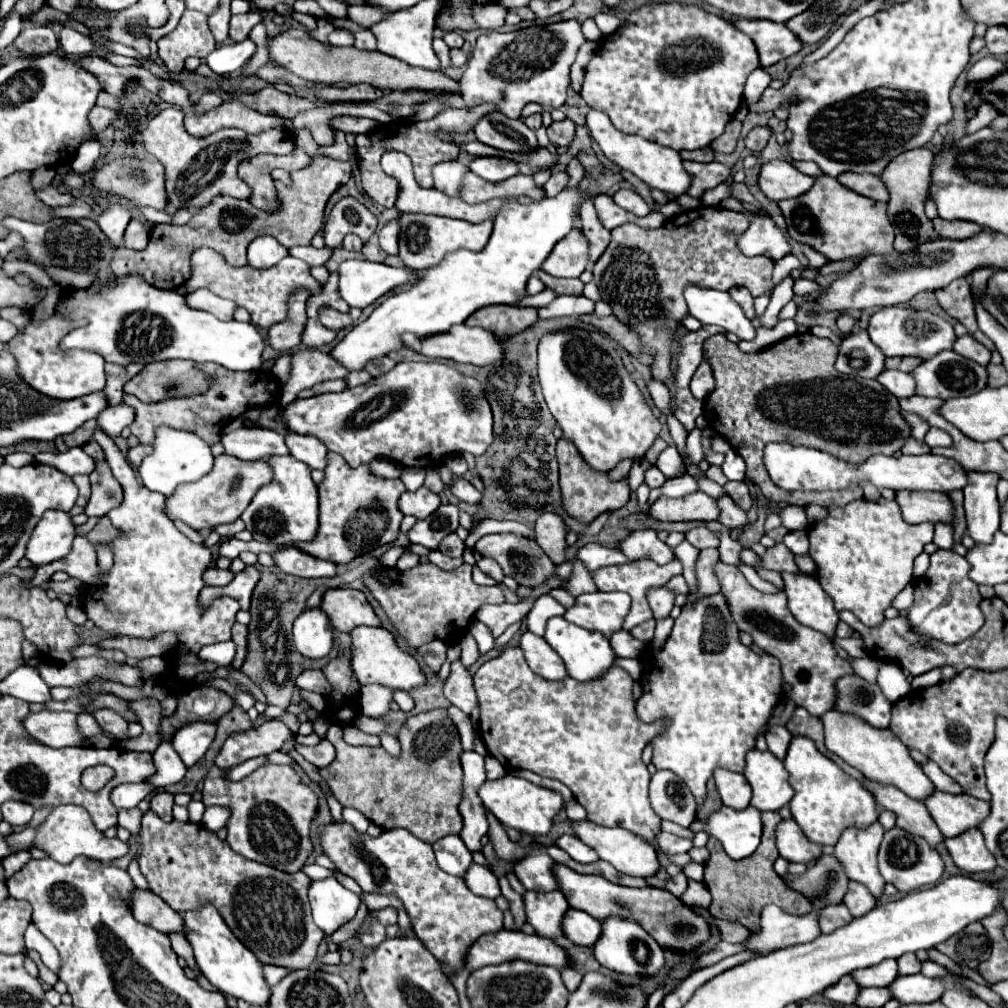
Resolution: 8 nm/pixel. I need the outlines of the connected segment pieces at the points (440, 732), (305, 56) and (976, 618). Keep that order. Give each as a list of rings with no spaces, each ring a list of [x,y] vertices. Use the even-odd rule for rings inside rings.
[[[435,709],[427,713],[419,713],[415,717],[409,717],[403,727],[397,733],[397,741],[401,745],[401,755],[391,757],[383,747],[353,747],[343,741],[343,733],[339,725],[331,725],[327,739],[337,749],[335,761],[321,769],[323,779],[333,789],[337,801],[343,807],[353,807],[361,811],[371,823],[379,825],[381,829],[407,829],[415,837],[419,837],[425,843],[435,843],[437,839],[445,835],[459,835],[463,829],[463,819],[459,813],[459,799],[461,799],[461,763],[459,763],[459,751],[461,741],[457,735],[455,725],[447,719],[445,709]]]
[[[289,29],[279,33],[275,39],[271,39],[269,59],[307,81],[319,81],[325,85],[345,81],[345,83],[367,83],[381,91],[417,89],[417,91],[435,91],[435,93],[461,93],[459,83],[447,77],[443,71],[411,67],[379,51],[361,51],[357,47],[333,47],[327,43],[319,43],[303,29]]]
[[[939,549],[931,555],[931,565],[923,577],[915,581],[915,597],[913,605],[905,611],[909,625],[923,635],[927,641],[939,641],[945,645],[955,645],[969,639],[975,631],[979,631],[985,623],[981,613],[981,595],[975,581],[969,579],[971,565],[965,557],[955,551]]]

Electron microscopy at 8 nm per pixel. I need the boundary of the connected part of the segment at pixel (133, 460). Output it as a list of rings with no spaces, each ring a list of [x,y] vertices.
[[[135,445],[135,447],[131,447],[129,449],[129,453],[127,453],[127,459],[129,459],[129,463],[133,465],[133,467],[139,467],[139,463],[147,457],[147,455],[151,455],[151,445]]]

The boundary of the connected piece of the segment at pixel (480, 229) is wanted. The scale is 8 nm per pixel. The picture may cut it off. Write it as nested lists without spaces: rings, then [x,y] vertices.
[[[401,213],[399,215],[401,223],[401,233],[399,233],[399,257],[401,261],[411,267],[411,269],[427,269],[435,263],[445,253],[457,251],[457,249],[469,249],[469,251],[481,251],[493,229],[493,221],[483,221],[483,223],[467,223],[451,217],[439,217],[439,215],[415,215],[415,213]]]

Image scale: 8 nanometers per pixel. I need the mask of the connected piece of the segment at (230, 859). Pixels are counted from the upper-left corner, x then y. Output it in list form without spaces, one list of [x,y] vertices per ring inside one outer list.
[[[151,809],[143,815],[139,839],[141,849],[137,863],[149,889],[177,913],[197,907],[199,901],[213,903],[233,935],[251,949],[263,965],[279,965],[289,971],[311,967],[323,931],[319,931],[311,919],[307,899],[311,879],[303,871],[287,875],[263,863],[243,859],[203,825],[191,821],[165,823]]]

